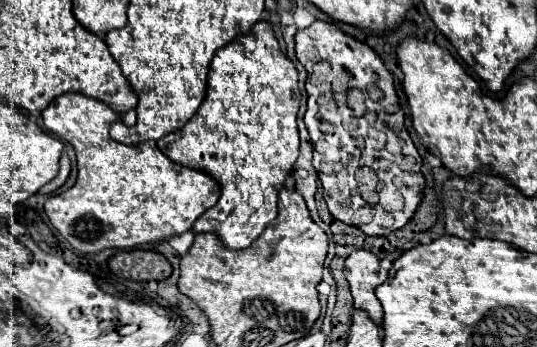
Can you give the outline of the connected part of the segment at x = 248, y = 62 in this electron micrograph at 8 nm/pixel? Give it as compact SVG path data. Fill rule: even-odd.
M259 20L249 34L243 34L217 50L209 66L207 94L205 102L199 106L197 114L181 128L177 134L167 134L157 142L159 150L177 164L205 168L221 186L219 202L197 218L193 230L195 234L213 232L225 246L241 250L251 246L253 240L265 230L277 214L277 190L285 184L299 156L299 130L297 130L297 110L299 110L299 72L295 64L281 52L275 32L267 20Z

